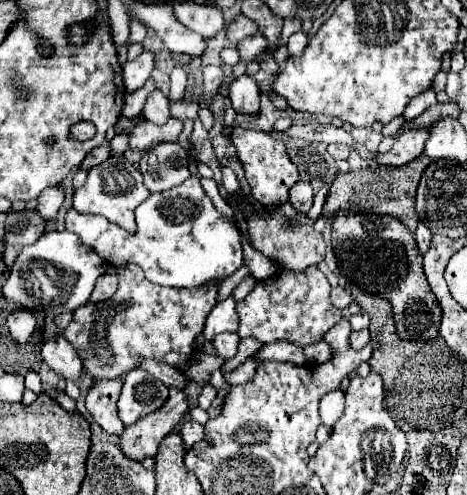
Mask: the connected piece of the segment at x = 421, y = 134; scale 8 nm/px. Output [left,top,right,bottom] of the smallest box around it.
[367,127,429,167]

